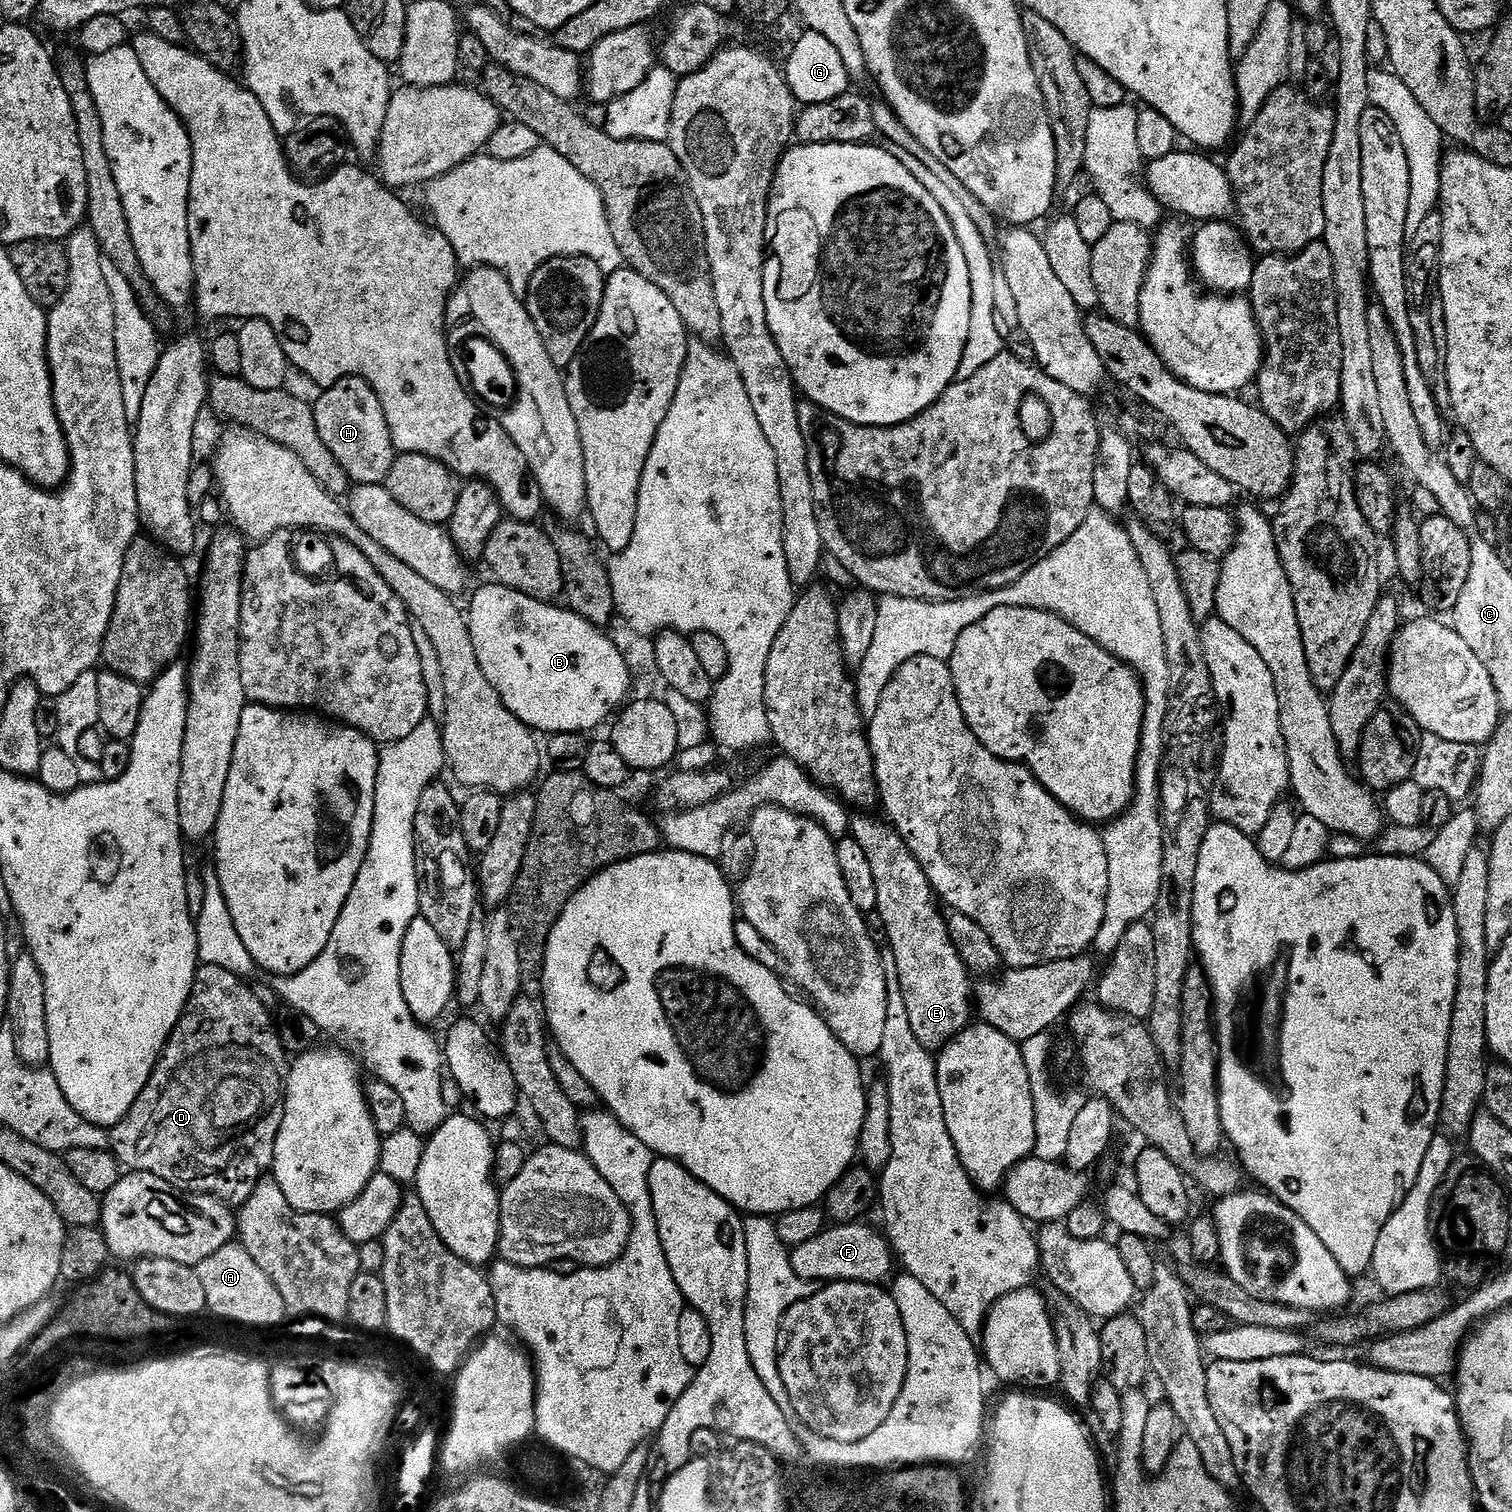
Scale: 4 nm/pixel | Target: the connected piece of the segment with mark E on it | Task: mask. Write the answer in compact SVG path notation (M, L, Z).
M876 814L853 815L850 820L850 836L862 846L862 851L870 862L870 871L874 873L874 887L878 890L875 915L880 916L884 923L884 932L888 935L886 948L894 954L894 966L898 966L898 982L902 986L902 995L906 998L910 1026L924 1048L939 1050L973 1023L974 980L958 950L954 950L954 942L950 942L950 930L944 921L944 912L918 858L914 858L906 842L887 819L872 815Z

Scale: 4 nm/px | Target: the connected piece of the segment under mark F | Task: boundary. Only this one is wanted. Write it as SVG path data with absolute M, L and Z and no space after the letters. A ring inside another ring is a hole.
M857 1222L828 1226L822 1234L818 1234L818 1238L810 1238L810 1242L802 1242L802 1246L791 1249L794 1272L799 1278L806 1280L821 1282L853 1280L863 1284L883 1285L893 1275L892 1245L888 1243L883 1231L876 1229L875 1232L866 1225L867 1223Z

